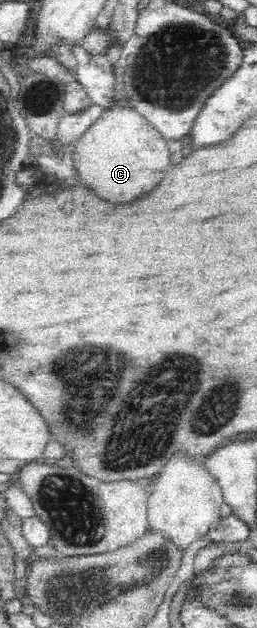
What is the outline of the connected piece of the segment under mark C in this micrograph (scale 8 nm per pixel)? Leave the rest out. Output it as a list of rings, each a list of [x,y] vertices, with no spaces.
[[[114,103],[75,142],[72,156],[79,178],[85,180],[97,196],[111,204],[123,204],[147,194],[169,170],[169,150],[163,136],[132,108]]]

